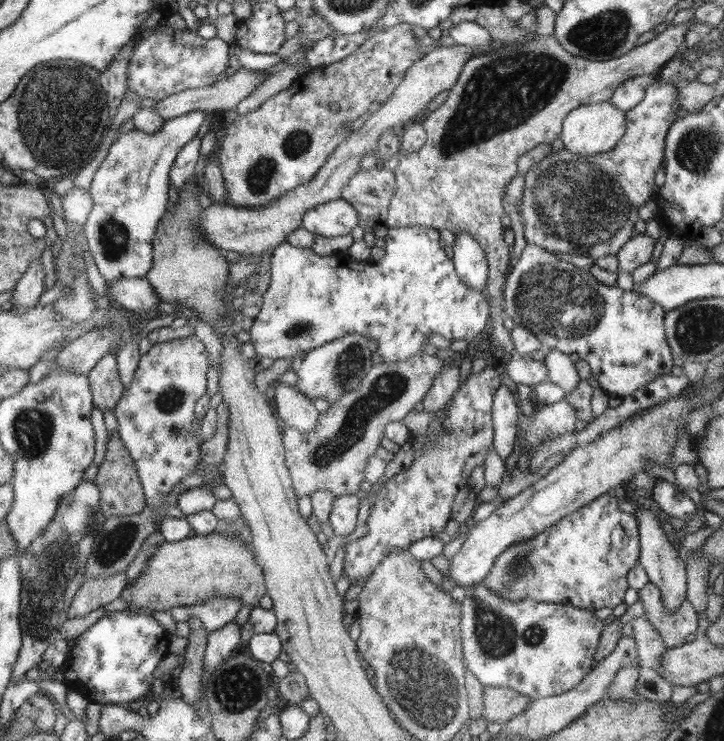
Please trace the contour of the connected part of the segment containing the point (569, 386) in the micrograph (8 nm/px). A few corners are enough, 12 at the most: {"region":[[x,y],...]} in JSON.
{"region":[[548,352],[548,381],[572,393],[582,381],[569,356]]}

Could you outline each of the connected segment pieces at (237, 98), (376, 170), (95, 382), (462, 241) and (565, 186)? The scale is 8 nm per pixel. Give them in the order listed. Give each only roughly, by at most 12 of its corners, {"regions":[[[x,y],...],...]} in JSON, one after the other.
{"regions":[[[240,67],[208,86],[163,97],[154,109],[177,119],[236,109],[265,80]],[[380,163],[359,169],[341,198],[356,209],[357,225],[386,224],[395,174]],[[108,354],[87,375],[93,406],[114,410],[126,388]],[[466,231],[452,237],[452,262],[466,286],[486,294],[489,262]],[[654,79],[612,150],[524,175],[528,245],[597,259],[633,237],[679,86]]]}

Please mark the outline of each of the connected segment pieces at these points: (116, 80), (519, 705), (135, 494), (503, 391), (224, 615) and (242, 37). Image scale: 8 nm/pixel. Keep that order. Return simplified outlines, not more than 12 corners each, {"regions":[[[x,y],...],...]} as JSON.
{"regions":[[[134,39],[102,72],[107,94],[108,119],[115,118],[126,89],[129,58]],[[484,686],[483,717],[504,724],[531,698],[506,687]],[[112,433],[93,483],[105,518],[142,512],[130,452]],[[503,383],[494,398],[493,449],[508,465],[519,419]],[[210,600],[170,610],[173,620],[197,616],[208,631],[221,629],[240,611],[240,600]],[[256,1],[234,44],[277,54],[284,23],[274,1]]]}

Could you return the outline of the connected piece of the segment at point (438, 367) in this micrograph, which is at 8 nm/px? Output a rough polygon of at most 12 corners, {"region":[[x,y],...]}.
{"region":[[444,362],[374,364],[313,431],[282,424],[296,496],[356,495]]}

